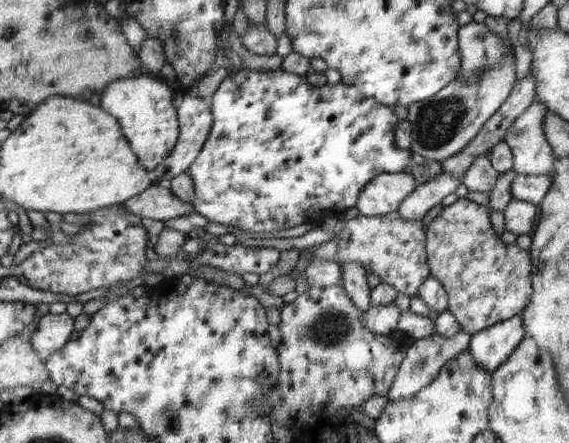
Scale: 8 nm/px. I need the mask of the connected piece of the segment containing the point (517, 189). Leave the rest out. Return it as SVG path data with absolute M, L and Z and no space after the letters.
M552 173L541 175L517 174L511 182L511 194L515 200L525 200L538 205L552 188Z

